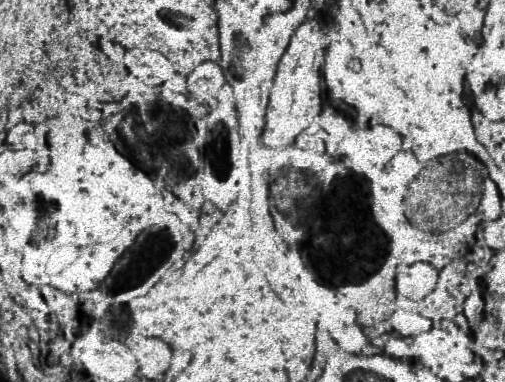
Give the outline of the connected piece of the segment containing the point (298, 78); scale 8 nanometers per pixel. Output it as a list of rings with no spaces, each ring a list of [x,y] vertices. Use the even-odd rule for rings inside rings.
[[[317,20],[303,22],[283,54],[277,76],[271,88],[269,96],[269,108],[267,108],[267,122],[263,128],[263,142],[271,148],[283,148],[289,142],[293,144],[297,134],[303,132],[307,126],[307,106],[315,94],[321,94],[321,64],[325,60],[325,24],[319,24]]]

